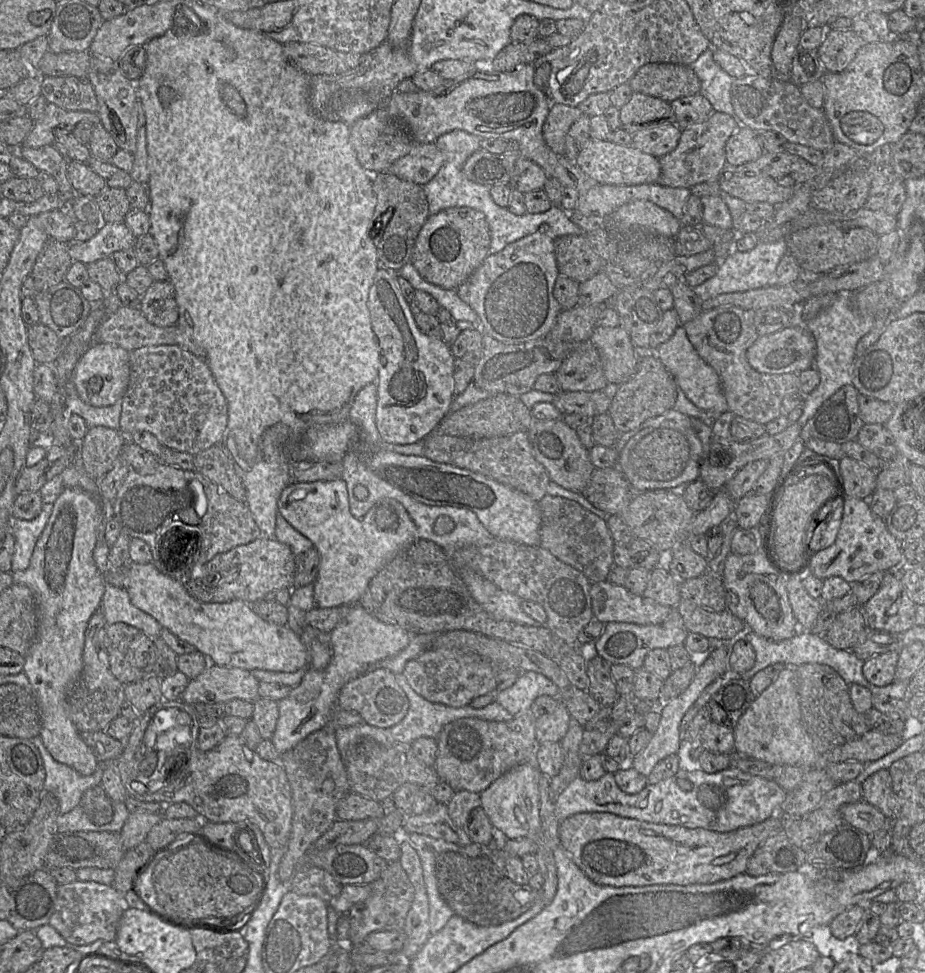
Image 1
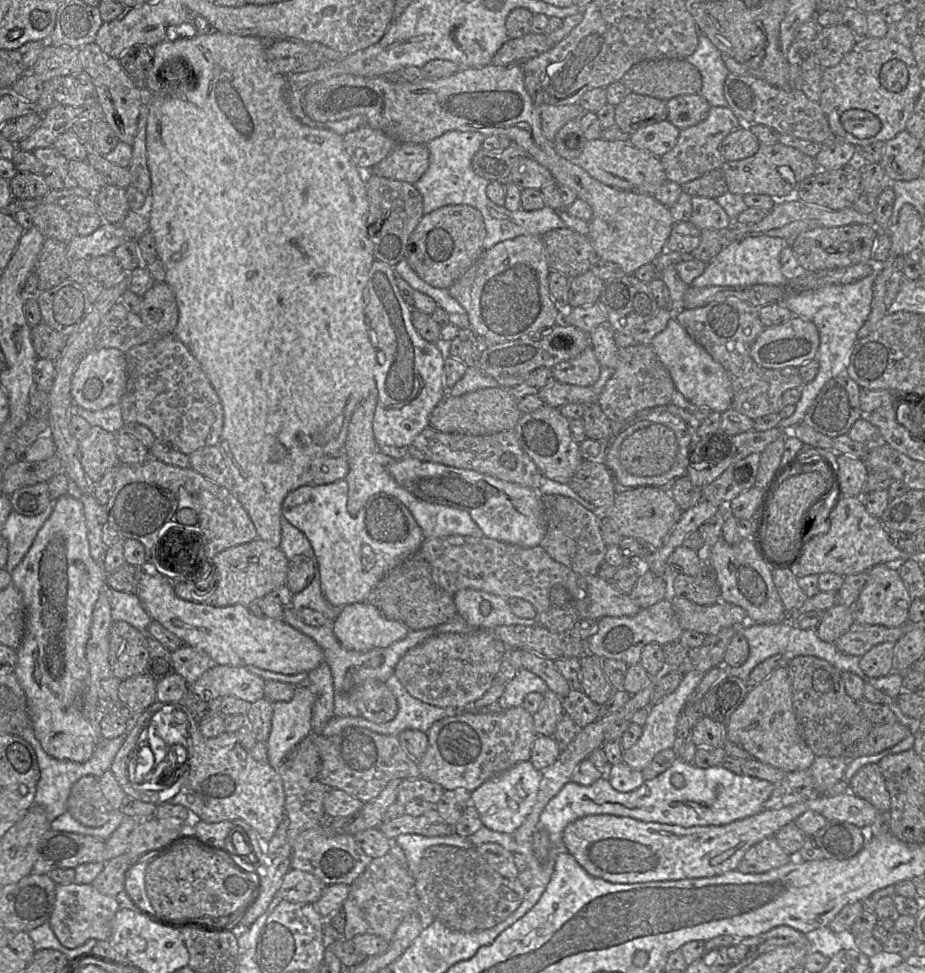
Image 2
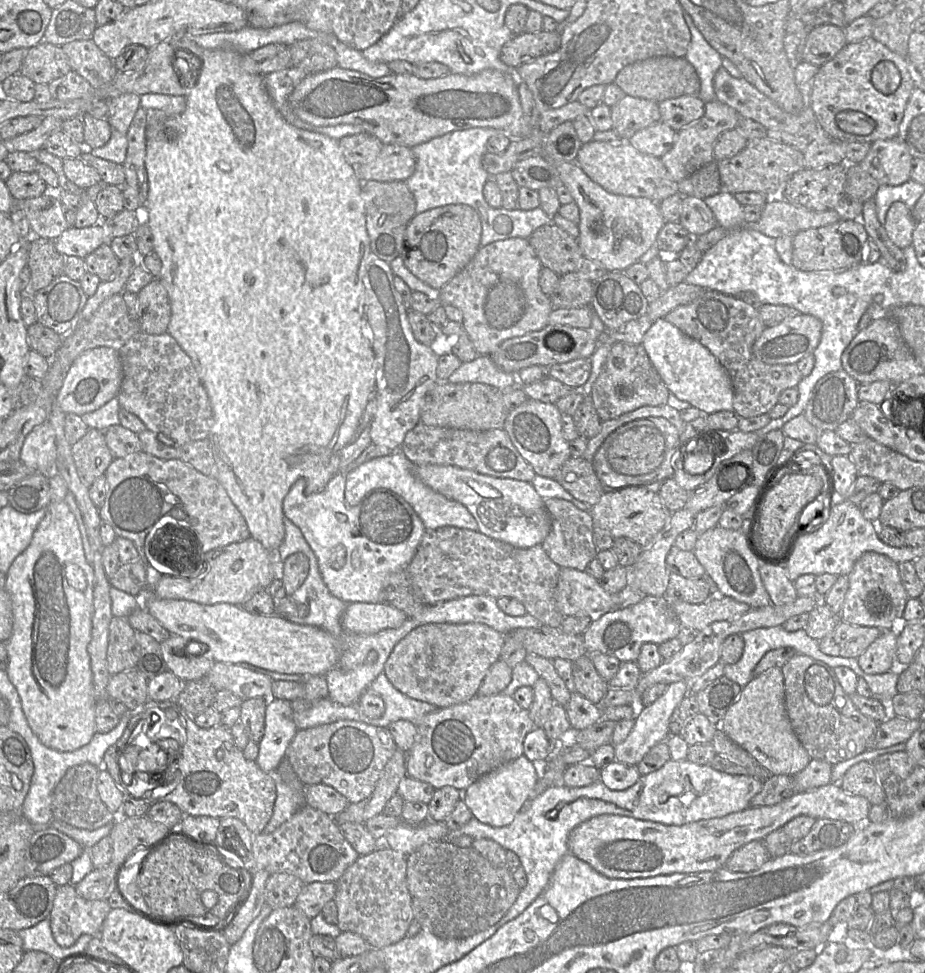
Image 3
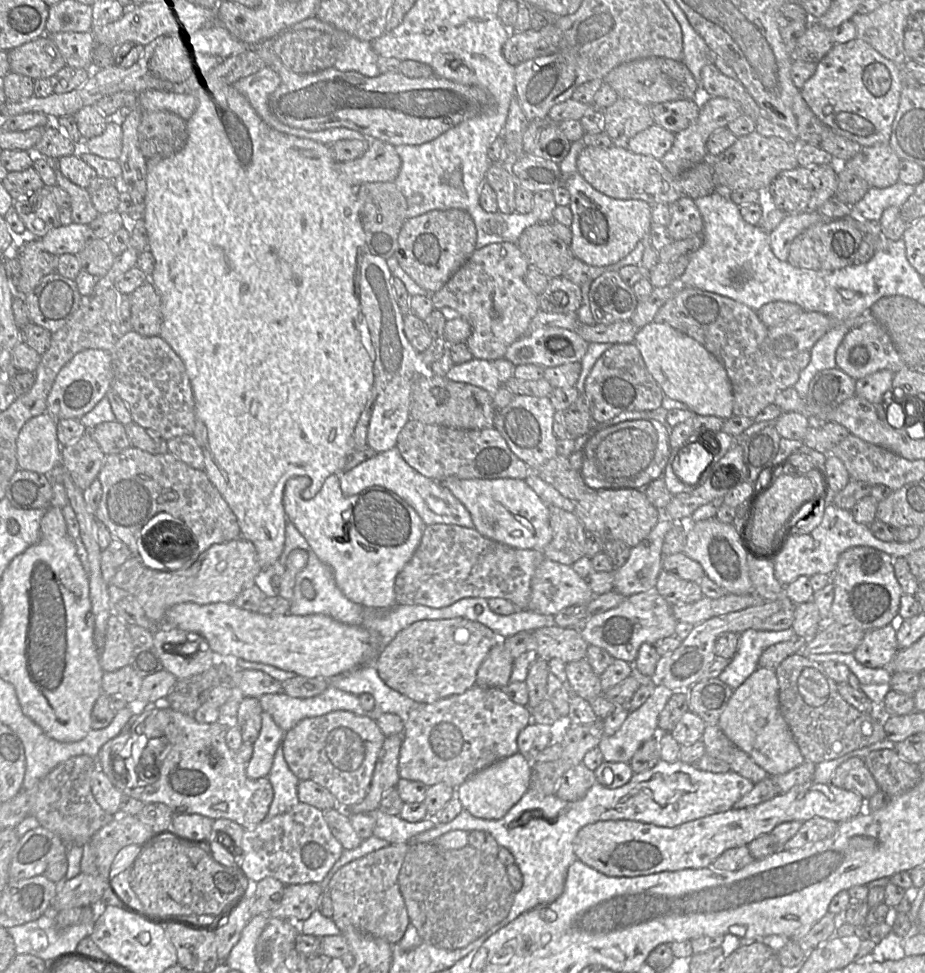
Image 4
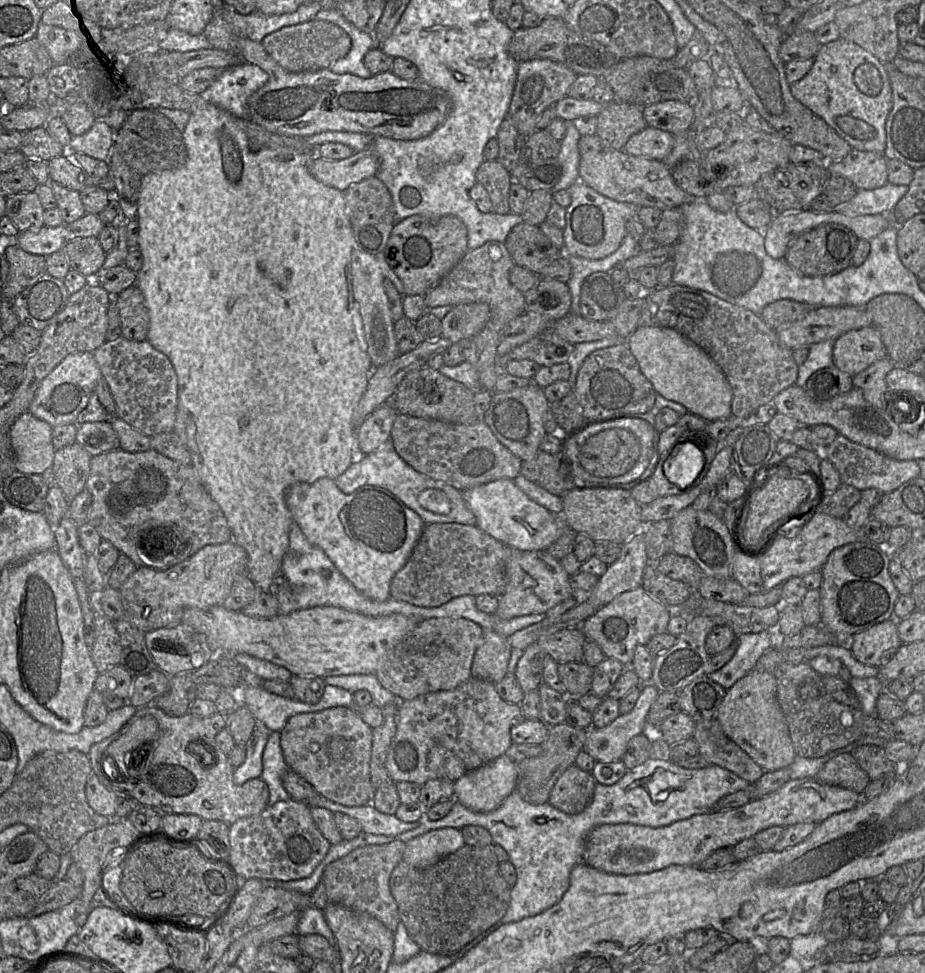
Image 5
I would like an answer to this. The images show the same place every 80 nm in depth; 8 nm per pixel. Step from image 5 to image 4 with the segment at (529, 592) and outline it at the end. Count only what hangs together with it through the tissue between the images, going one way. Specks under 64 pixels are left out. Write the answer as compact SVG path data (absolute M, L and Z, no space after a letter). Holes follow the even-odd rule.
M545 558L532 577L527 610L552 618L567 607L585 605L594 596L587 580L571 566Z

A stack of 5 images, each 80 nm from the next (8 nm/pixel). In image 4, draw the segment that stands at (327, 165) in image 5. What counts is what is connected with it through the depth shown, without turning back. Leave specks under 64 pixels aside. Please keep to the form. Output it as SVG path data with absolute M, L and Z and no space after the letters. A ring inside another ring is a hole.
M368 138L368 149L354 160L337 162L343 179L353 187L366 182L393 181L401 167L395 146L376 138Z

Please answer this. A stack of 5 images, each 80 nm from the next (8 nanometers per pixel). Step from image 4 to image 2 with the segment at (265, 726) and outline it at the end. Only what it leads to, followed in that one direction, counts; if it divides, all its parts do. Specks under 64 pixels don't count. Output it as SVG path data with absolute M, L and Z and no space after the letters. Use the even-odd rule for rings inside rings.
M306 683L295 686L294 696L290 701L273 702L272 725L269 738L266 741L268 764L278 769L285 757L308 734L313 731L311 725L312 710L315 704L315 694Z

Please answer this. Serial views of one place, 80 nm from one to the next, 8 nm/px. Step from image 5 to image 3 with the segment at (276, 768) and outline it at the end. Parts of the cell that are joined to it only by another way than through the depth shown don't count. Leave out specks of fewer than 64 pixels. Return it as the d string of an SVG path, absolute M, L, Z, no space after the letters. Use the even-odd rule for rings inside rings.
M277 770L274 773L276 784L276 800L271 819L267 823L264 833L271 833L281 824L288 821L291 816L305 806L304 795L294 792L278 775Z

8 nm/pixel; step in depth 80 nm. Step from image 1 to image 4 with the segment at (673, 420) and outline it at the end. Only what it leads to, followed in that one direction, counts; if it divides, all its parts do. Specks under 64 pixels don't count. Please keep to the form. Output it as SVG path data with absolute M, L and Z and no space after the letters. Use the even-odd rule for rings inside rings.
M628 420L601 431L593 428L584 444L580 473L585 484L593 490L623 486L643 489L652 481L663 477L671 455L670 427L657 420Z

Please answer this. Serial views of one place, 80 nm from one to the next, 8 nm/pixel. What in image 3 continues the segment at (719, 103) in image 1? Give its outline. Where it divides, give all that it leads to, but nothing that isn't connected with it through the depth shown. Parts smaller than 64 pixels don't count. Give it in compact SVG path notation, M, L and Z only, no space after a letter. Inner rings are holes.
M684 11L683 15L691 33L691 42L685 58L694 66L699 76L699 97L705 103L714 101L716 100L714 76L722 67L722 56L706 41L689 13Z

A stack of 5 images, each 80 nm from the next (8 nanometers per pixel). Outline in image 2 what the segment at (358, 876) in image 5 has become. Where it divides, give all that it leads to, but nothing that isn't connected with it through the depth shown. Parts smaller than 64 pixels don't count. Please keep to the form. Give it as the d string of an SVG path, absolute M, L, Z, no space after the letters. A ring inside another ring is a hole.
M390 852L372 859L349 887L348 897L342 908L346 919L343 939L347 941L357 935L371 934L391 942L404 918L417 912L419 908L419 898L411 872Z

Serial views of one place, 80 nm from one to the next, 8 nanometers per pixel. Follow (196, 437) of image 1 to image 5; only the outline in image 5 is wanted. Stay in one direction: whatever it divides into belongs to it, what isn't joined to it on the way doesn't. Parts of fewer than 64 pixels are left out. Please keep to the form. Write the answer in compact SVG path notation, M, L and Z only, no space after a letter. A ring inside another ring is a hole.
M120 336L115 340L106 341L93 351L93 355L101 370L102 377L105 378L110 388L117 417L149 437L173 432L178 404L178 383L174 367L165 354L154 348L147 340L134 341Z

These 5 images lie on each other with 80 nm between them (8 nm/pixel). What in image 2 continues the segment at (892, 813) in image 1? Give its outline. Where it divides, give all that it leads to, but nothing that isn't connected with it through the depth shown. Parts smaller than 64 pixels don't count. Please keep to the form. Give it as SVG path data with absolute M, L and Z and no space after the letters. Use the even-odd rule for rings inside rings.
M868 764L858 770L848 782L854 795L869 801L879 812L889 812L890 795L878 764Z

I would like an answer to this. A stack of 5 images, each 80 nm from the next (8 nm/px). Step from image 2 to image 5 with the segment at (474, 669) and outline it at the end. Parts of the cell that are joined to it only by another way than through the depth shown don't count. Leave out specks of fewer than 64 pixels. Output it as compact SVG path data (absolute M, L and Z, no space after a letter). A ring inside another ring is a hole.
M460 617L428 618L419 621L385 657L375 675L380 684L398 699L452 690L472 677L472 663L486 630L479 624Z

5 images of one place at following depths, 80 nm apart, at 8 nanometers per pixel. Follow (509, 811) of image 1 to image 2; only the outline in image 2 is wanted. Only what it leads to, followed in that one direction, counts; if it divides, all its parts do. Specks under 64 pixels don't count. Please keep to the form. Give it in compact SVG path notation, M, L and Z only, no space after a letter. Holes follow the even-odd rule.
M522 761L490 778L471 792L471 804L478 811L483 825L492 831L514 834L531 812L538 794L541 772L531 761Z

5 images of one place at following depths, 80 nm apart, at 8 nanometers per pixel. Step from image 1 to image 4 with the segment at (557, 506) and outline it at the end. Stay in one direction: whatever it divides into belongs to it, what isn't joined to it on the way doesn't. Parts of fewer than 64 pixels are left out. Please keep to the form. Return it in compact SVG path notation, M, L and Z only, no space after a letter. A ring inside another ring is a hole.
M553 505L548 509L553 538L542 552L551 561L572 566L586 556L586 530L574 512Z

